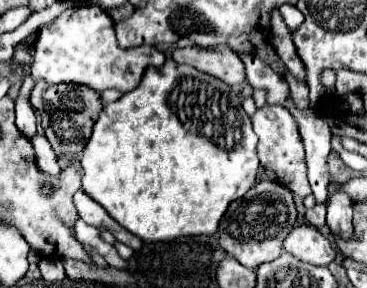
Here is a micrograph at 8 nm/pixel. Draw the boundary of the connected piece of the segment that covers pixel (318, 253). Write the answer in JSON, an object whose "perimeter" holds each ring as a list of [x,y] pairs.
{"perimeter":[[[297,225],[283,243],[285,251],[311,265],[329,265],[335,259],[331,241],[311,225]]]}

